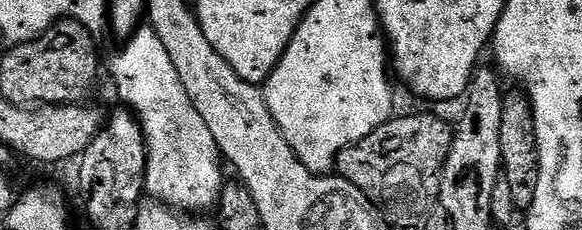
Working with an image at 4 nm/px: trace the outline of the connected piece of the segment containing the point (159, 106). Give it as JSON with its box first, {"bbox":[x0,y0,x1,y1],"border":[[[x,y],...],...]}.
{"bbox":[109,28,225,210],"border":[[[151,28],[138,29],[125,43],[109,70],[122,103],[137,116],[144,132],[146,193],[185,210],[216,207],[225,183],[221,150],[183,87],[167,48]]]}

